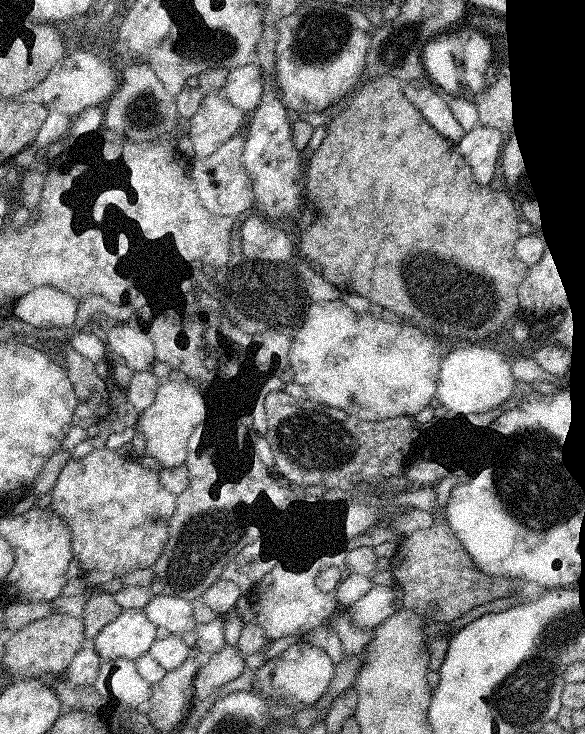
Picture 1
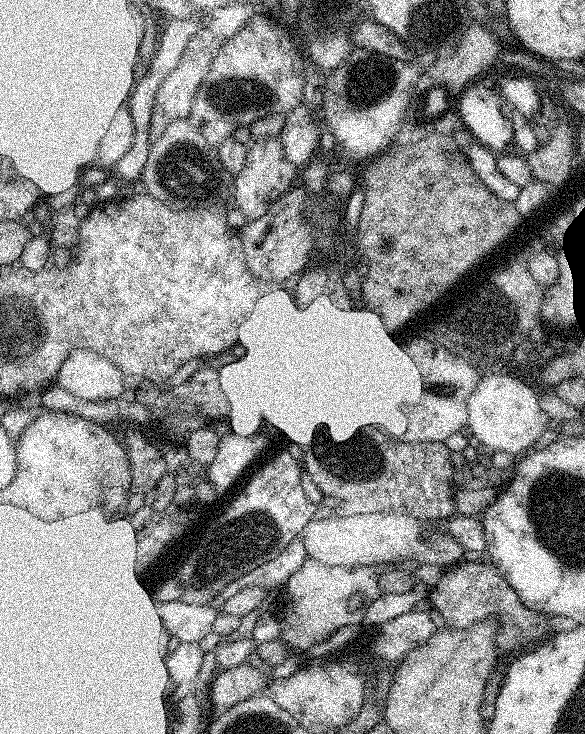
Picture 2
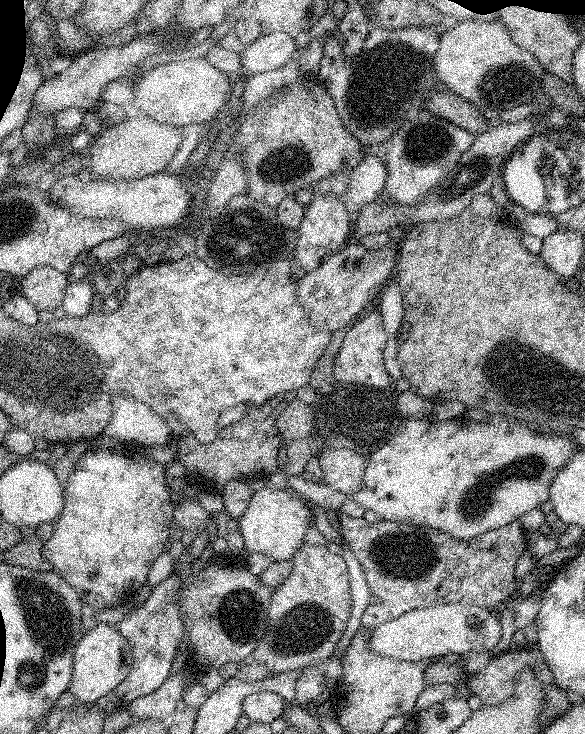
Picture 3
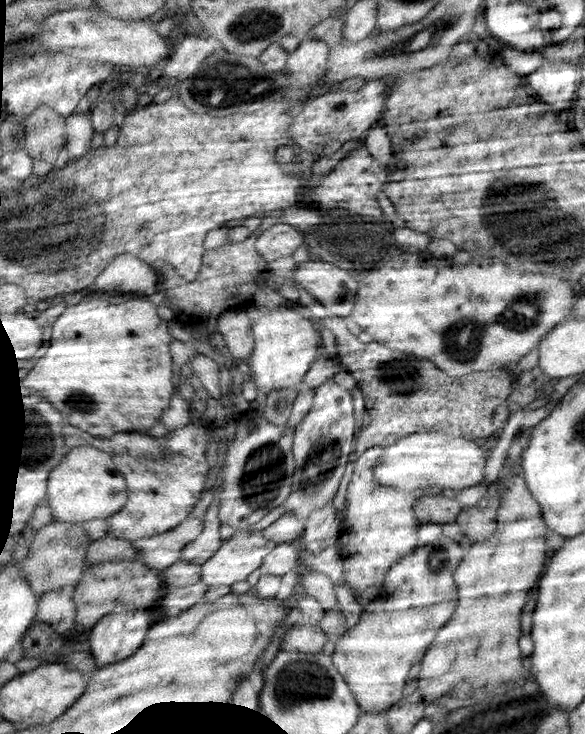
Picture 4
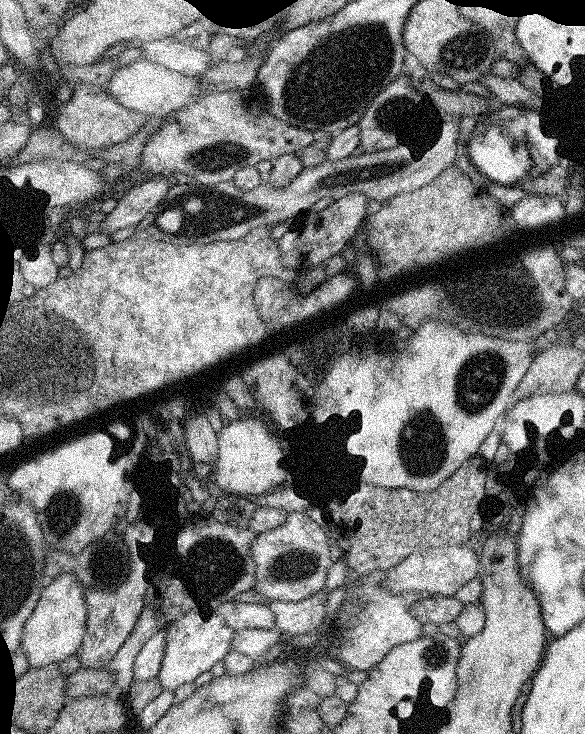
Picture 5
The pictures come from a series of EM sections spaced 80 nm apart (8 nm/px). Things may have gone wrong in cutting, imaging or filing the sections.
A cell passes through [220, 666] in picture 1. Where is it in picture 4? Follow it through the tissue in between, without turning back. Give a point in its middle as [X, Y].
[307, 638]

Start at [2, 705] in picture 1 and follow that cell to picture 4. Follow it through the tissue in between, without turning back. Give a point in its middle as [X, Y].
[119, 636]

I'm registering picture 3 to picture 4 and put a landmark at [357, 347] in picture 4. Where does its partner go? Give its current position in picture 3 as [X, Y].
[358, 528]

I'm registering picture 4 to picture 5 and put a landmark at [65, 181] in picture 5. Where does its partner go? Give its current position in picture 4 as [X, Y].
[106, 38]

